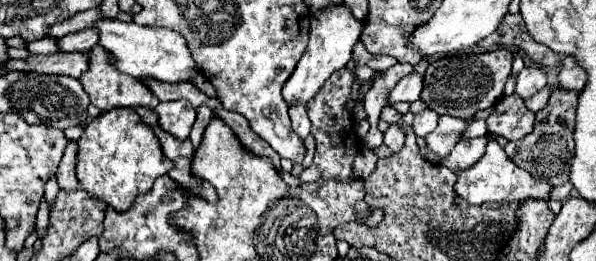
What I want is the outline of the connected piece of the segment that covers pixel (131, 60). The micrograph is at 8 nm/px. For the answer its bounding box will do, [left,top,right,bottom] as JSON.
[96,19,198,83]

